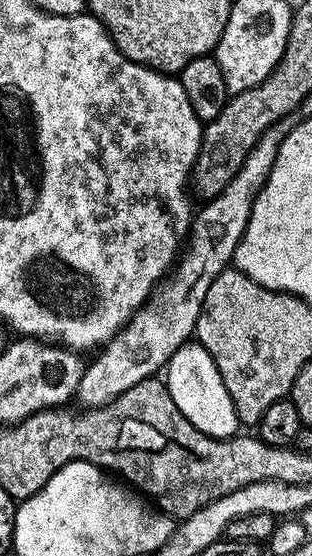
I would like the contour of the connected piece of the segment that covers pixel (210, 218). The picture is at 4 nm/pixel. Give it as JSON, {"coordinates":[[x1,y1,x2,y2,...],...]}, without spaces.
{"coordinates":[[288,117,270,125,250,149,242,169,233,177,230,185,226,185,217,199,207,200,201,206,204,208,195,212,186,239,186,250,172,276,153,290,149,302,133,312,126,325,101,348,95,361,85,366,76,394,83,408,104,407,142,380,153,378,167,366,170,356,195,334,198,313,201,312,210,281,233,262,236,246,244,236,252,212,252,203,274,165,274,157,282,141,292,132,293,126,293,120]]}

